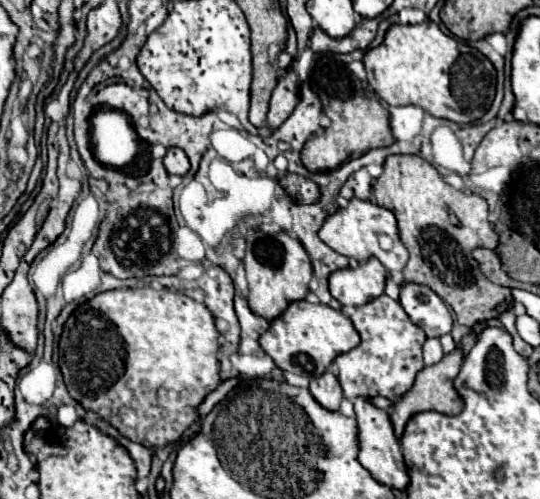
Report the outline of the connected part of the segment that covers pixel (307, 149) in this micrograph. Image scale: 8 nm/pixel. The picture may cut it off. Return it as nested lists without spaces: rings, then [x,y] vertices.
[[[318,53],[316,67],[310,75],[310,87],[320,97],[324,113],[330,119],[330,125],[324,129],[324,133],[308,139],[300,153],[302,165],[310,173],[332,171],[350,157],[360,157],[374,147],[386,147],[394,141],[388,125],[388,111],[380,105],[378,95],[364,89],[358,79],[352,79],[348,67],[336,61],[334,53]]]

